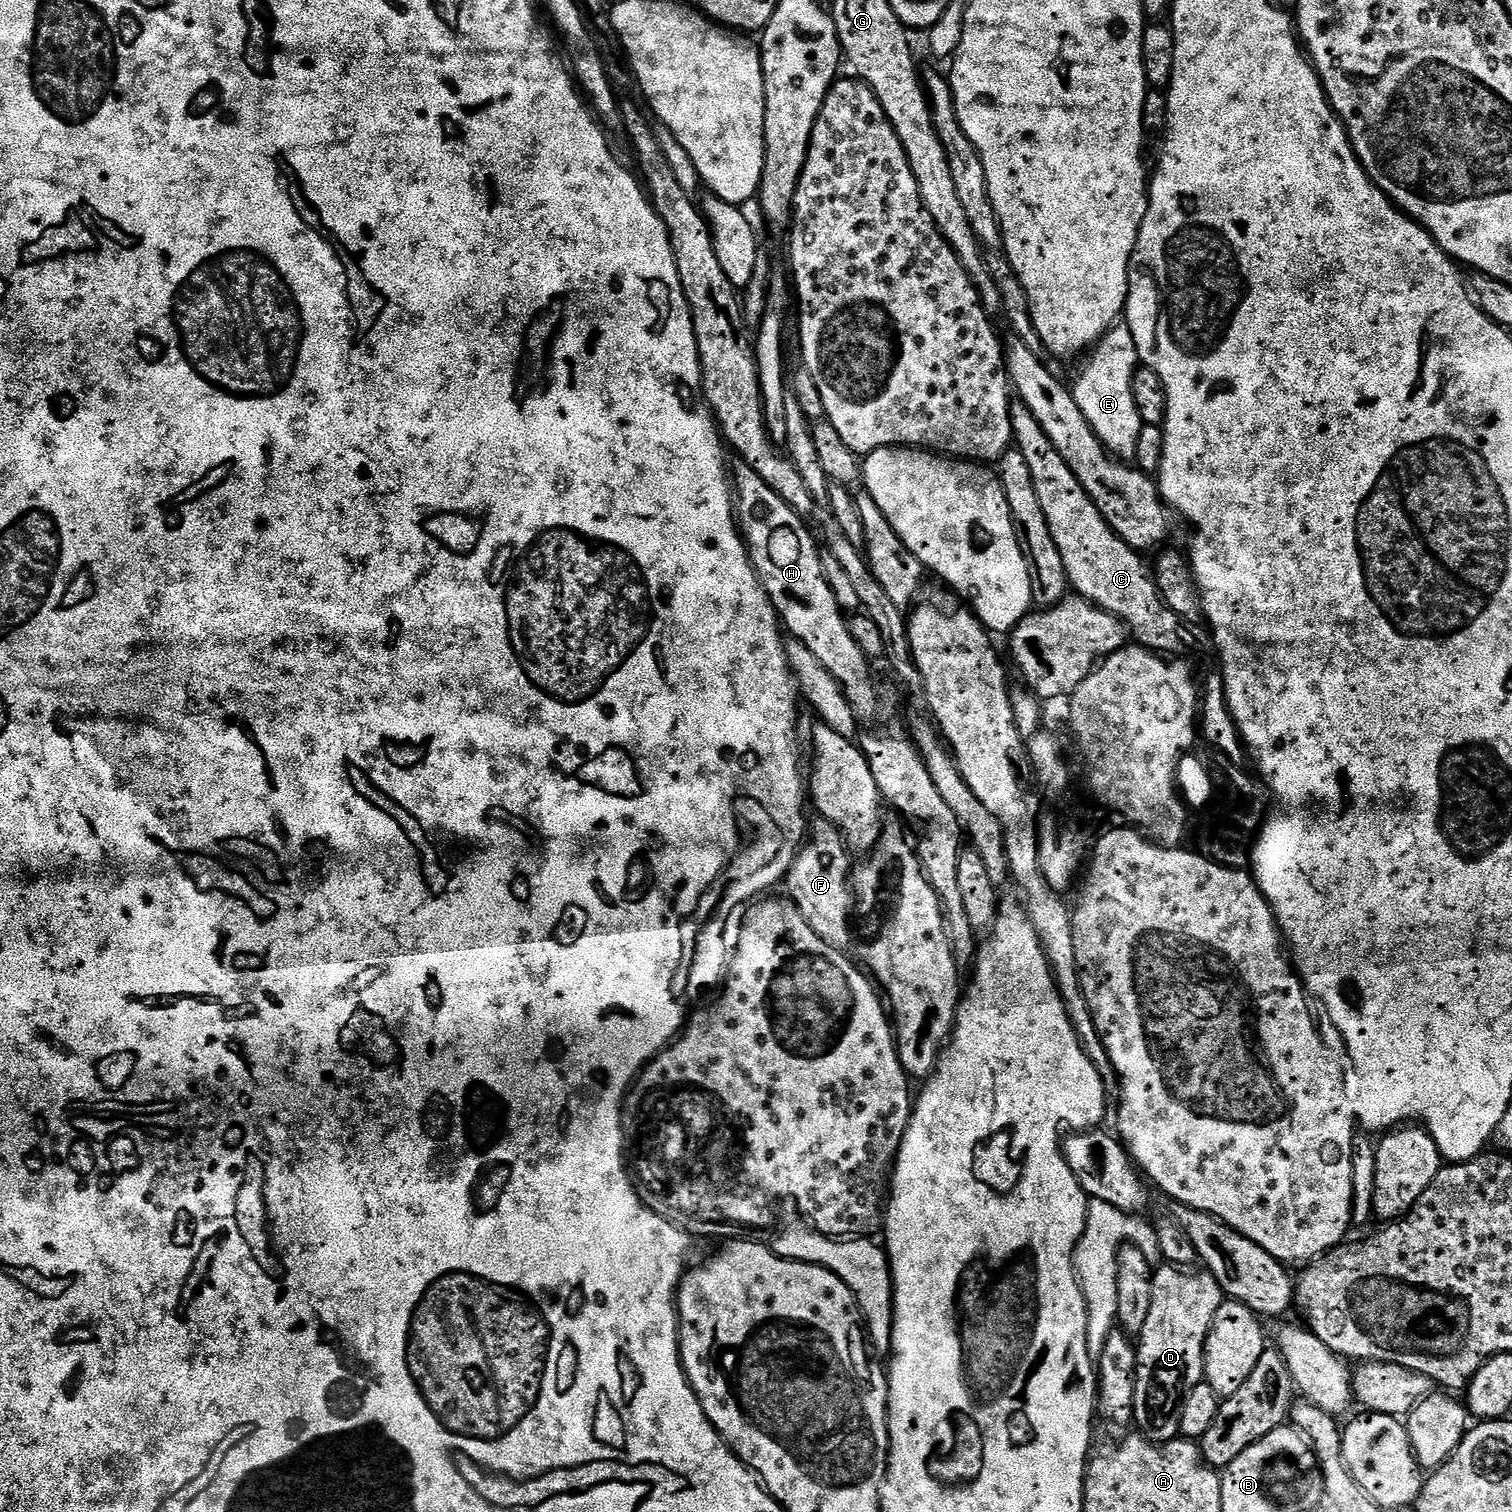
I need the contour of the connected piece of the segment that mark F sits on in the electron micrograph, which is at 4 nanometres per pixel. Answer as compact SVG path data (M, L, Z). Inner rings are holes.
M827 822L819 823L813 826L812 832L810 828L812 841L800 853L795 853L786 877L789 892L787 895L820 938L830 942L834 947L844 950L849 947L847 944L851 942L852 936L854 940L854 897L850 883L850 863L848 864L850 852L845 845L844 837L835 826Z

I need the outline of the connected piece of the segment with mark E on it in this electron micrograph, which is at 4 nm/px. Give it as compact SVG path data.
M1113 326L1104 333L1100 343L1091 349L1088 361L1080 372L1076 384L1071 385L1074 398L1086 414L1086 422L1098 434L1105 448L1113 456L1125 461L1135 461L1138 434L1142 427L1138 406L1134 406L1134 374L1140 364L1140 355L1134 346L1134 334L1127 326Z

